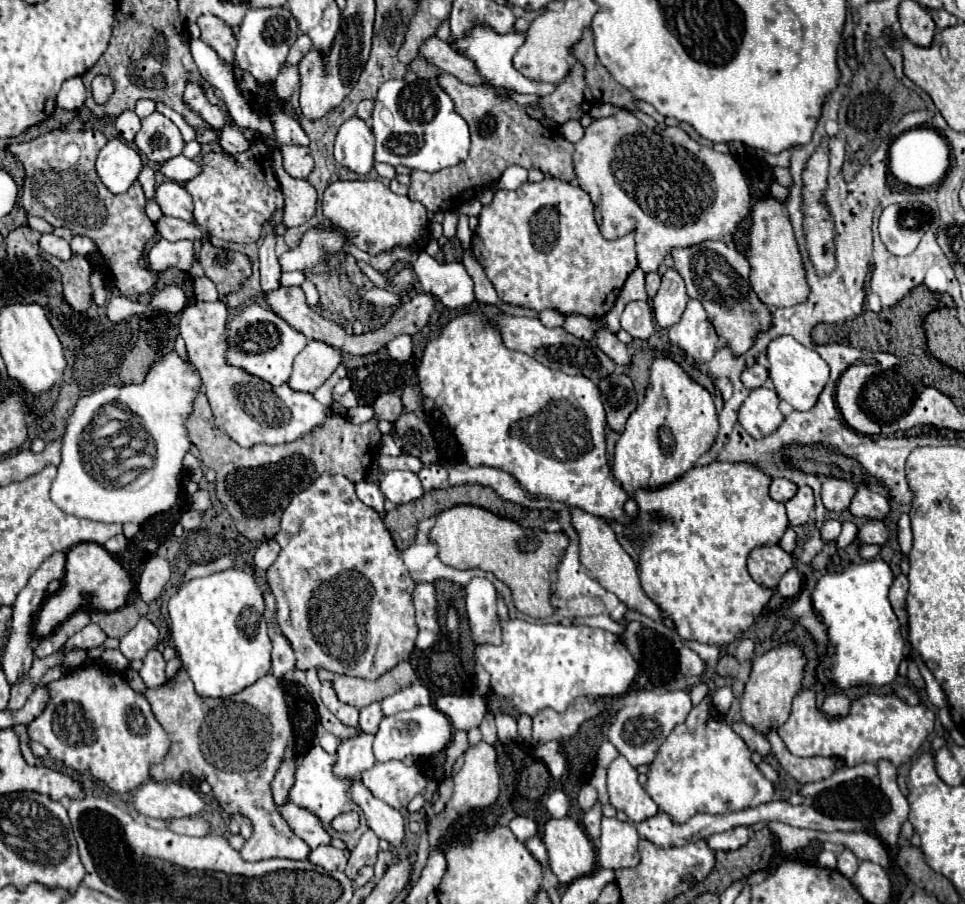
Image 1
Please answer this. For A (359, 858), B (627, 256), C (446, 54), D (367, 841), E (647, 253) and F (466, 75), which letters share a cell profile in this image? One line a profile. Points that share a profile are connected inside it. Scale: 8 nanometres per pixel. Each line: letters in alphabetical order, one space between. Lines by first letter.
A D
B
C F
E

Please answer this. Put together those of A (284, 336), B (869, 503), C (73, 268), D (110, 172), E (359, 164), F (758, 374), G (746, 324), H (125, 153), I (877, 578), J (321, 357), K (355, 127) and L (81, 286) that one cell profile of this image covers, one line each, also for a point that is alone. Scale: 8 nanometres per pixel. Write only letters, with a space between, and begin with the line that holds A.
A
B
C L
D H
E K
F
G
I
J

